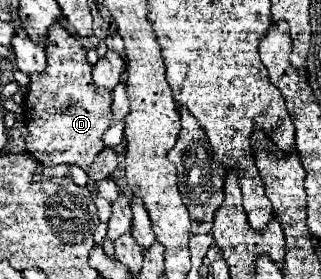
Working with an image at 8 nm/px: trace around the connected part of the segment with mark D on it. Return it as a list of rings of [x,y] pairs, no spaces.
[[[53,23],[49,27],[45,51],[45,71],[29,75],[29,85],[25,89],[23,117],[27,125],[27,153],[45,167],[75,163],[87,169],[103,151],[101,135],[111,121],[111,91],[93,83],[93,67],[87,63],[85,49],[63,25]]]

